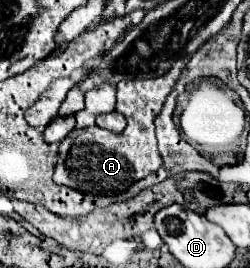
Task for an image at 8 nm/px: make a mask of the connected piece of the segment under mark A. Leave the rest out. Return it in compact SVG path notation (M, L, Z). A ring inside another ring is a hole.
M179 60L173 68L159 78L147 80L121 80L117 83L117 110L125 114L127 128L121 136L113 132L105 132L103 128L89 126L83 130L73 130L61 144L55 162L53 182L79 190L91 196L107 196L125 192L133 182L145 178L147 174L161 168L163 158L157 150L155 138L155 118L159 116L165 98L173 90L181 72L185 70L185 62Z

